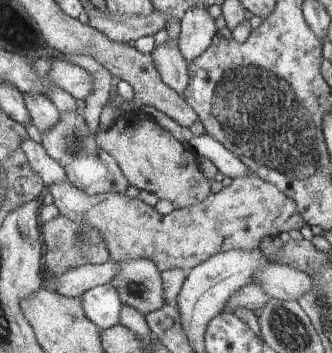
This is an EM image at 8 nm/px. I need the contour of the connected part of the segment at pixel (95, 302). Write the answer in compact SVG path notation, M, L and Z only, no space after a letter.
M106 283L86 291L83 296L84 310L100 331L108 330L119 322L123 302L119 290L112 283Z

